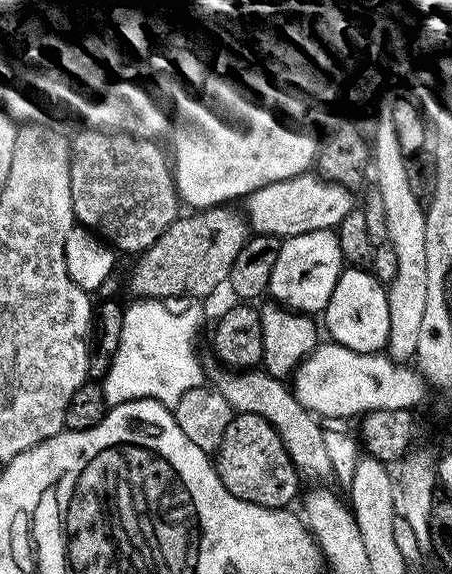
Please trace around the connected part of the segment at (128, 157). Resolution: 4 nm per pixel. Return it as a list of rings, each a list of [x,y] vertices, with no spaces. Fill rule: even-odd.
[[[86,127],[70,140],[69,180],[74,220],[97,233],[118,252],[135,247],[136,252],[145,252],[181,215],[180,195],[166,152],[164,155],[157,147],[153,152],[145,149],[137,153],[137,149],[147,147],[148,143],[145,138],[135,138],[125,132]]]

